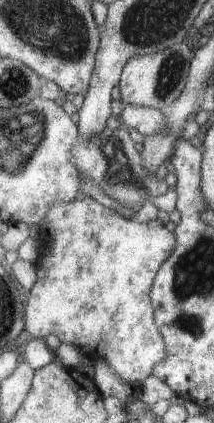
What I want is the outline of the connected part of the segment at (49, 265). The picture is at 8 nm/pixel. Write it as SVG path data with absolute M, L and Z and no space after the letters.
M89 197L84 199L77 198L70 203L56 203L51 207L47 216L39 222L39 225L40 238L37 243L37 280L30 290L30 301L24 308L24 330L31 334L34 339L44 339L46 336L49 336L49 334L55 334L55 336L58 336L59 340L63 343L75 345L83 350L83 352L86 352L87 356L89 356L90 360L94 363L93 366L99 360L107 362L107 364L117 372L117 375L123 378L125 382L129 382L134 388L135 393L139 394L142 382L151 375L153 366L159 361L162 361L163 358L165 358L165 355L167 355L163 337L155 324L154 310L150 299L150 290L161 263L175 248L176 234L173 231L168 230L165 227L165 224L157 219L141 223L134 222L131 218L128 219L113 213L111 209L102 206L100 202Z

